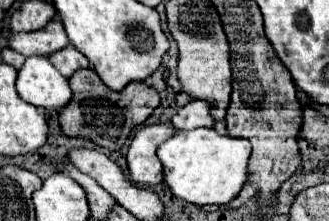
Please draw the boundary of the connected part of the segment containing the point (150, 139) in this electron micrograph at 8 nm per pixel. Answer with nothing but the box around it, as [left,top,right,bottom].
[127,121,175,185]

